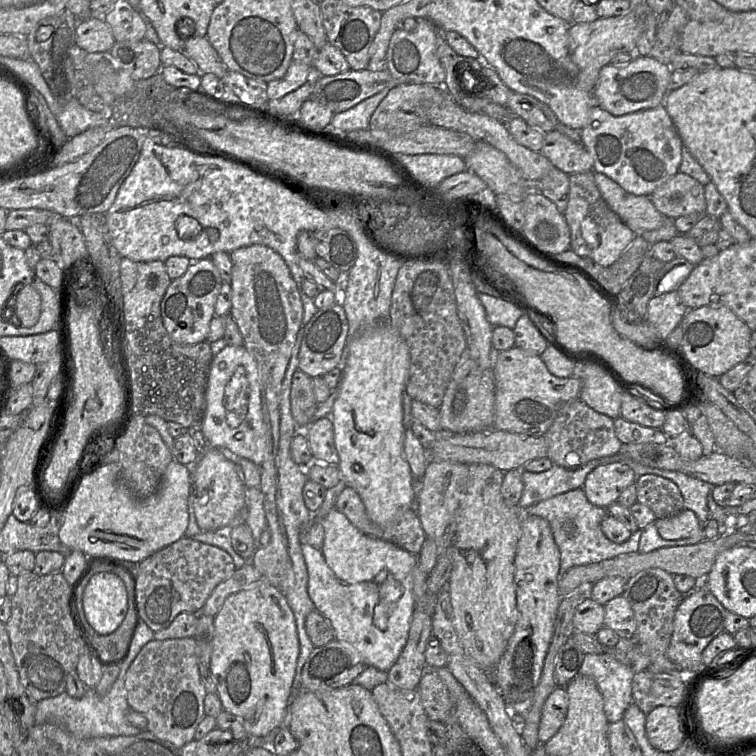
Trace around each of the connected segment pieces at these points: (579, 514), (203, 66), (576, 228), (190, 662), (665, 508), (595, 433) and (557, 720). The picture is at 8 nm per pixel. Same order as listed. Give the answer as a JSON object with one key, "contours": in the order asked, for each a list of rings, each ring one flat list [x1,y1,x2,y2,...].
{"contours":[[[582,488,543,500,523,511,526,515,539,516,549,522,560,550,560,578,572,567,598,563,621,554,638,551,642,530,638,529,627,541,620,544,609,540,601,529,601,522,609,515,608,510,592,504]],[[206,36,185,40,181,53,196,64,200,74,211,73,222,79,229,71]],[[591,170,569,175,569,201,563,215,570,229,570,249,607,267,620,258,637,234,609,208,598,190,594,174]],[[193,637,153,639,145,644,126,671,125,690,129,707,146,717,146,730,158,739,176,748,194,740,196,728,205,716,207,692,200,679]],[[647,474,637,478,637,501,650,508,657,519,671,517,684,509,684,499,671,480]],[[580,398,560,407,553,424,543,436,548,448,547,457,554,465,568,470,577,470,591,460,617,454,623,445,616,436,614,419,590,408]],[[556,687,546,699,538,729,540,744,548,742,563,725,568,710,565,687]]]}

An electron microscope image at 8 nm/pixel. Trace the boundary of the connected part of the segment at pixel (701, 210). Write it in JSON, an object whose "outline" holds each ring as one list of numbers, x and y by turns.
{"outline":[[681,172,672,176,649,197,655,208,671,219,692,214,707,215,704,186]]}

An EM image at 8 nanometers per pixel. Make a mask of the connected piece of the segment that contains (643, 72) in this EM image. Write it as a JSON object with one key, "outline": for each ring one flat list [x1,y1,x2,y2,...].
{"outline":[[635,56,626,66,608,64,601,68,593,91,594,103,614,116,655,108,664,104,672,69,650,56]]}

